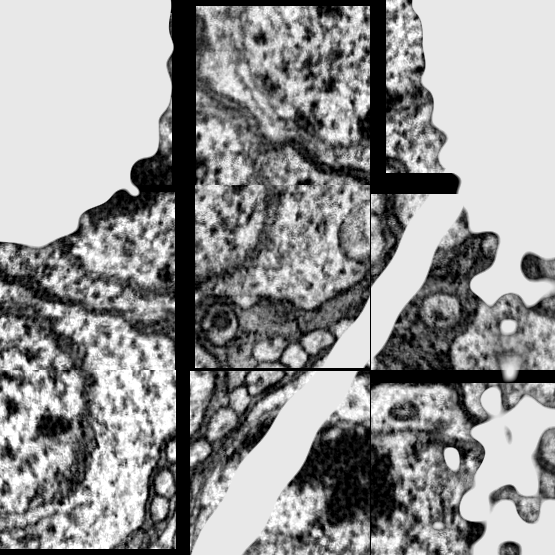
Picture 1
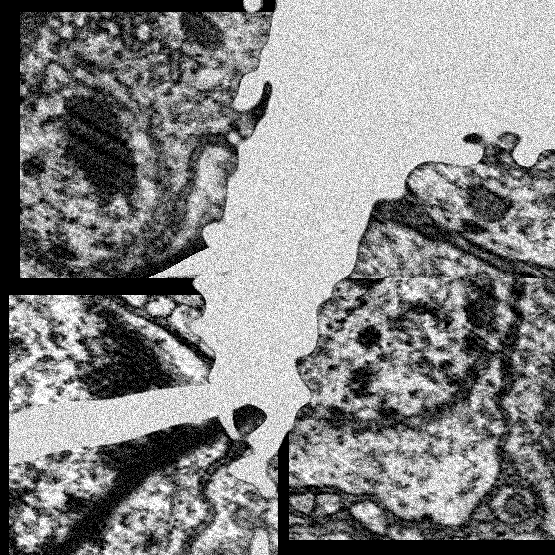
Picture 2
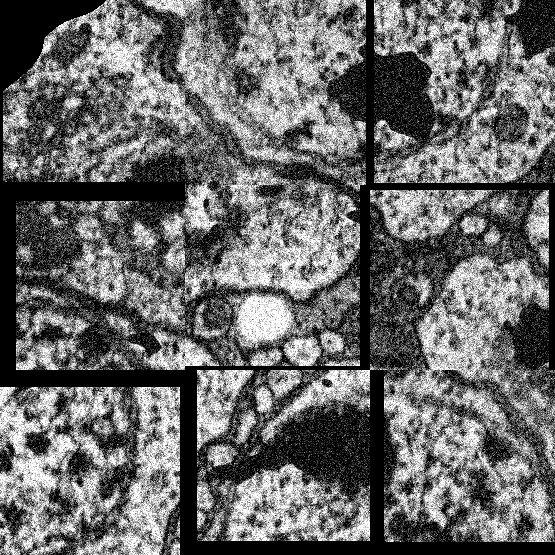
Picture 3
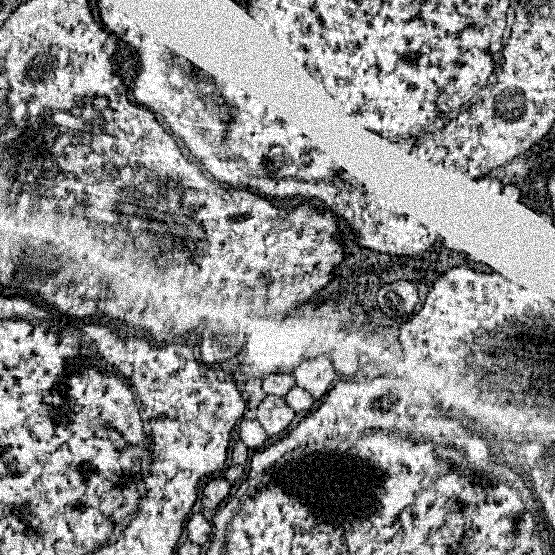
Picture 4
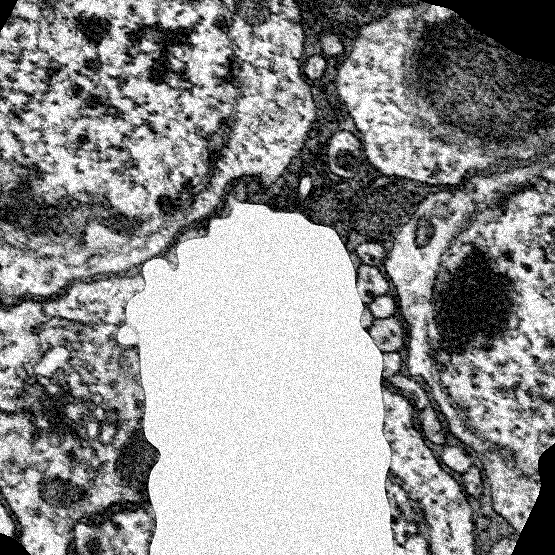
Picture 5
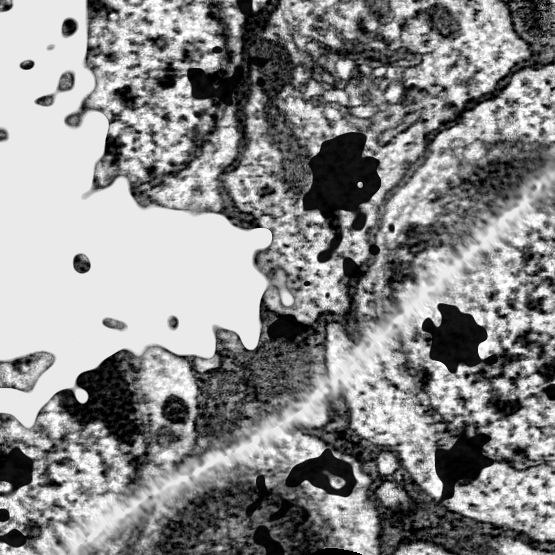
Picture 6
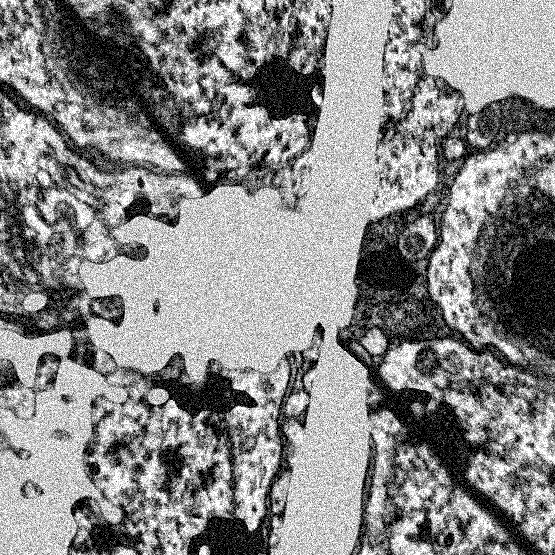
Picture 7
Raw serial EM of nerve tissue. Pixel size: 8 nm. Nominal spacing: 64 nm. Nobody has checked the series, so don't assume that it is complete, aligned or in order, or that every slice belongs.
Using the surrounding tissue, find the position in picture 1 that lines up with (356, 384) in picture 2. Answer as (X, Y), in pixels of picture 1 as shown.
(62, 431)

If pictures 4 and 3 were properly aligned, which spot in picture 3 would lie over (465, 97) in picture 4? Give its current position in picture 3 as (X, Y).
(466, 119)

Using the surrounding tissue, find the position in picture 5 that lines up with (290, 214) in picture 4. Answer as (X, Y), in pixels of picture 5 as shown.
(221, 210)

